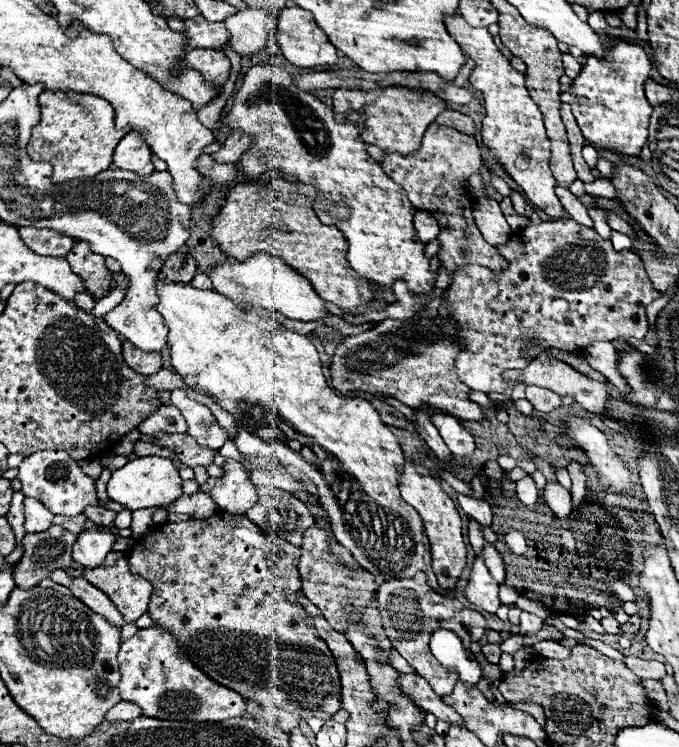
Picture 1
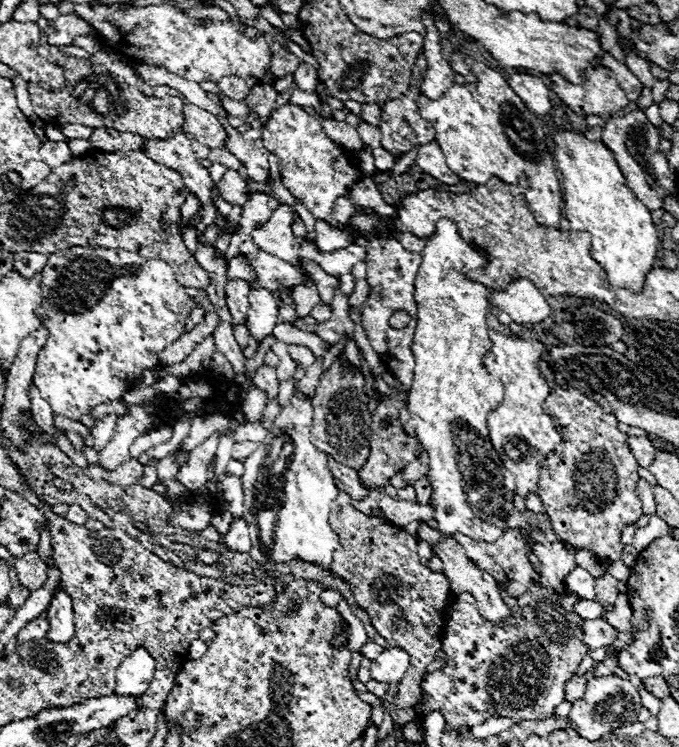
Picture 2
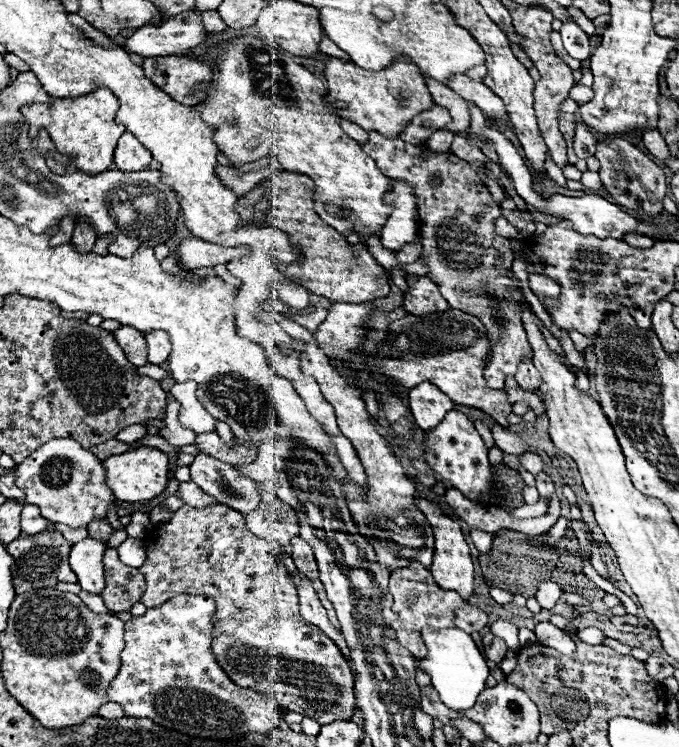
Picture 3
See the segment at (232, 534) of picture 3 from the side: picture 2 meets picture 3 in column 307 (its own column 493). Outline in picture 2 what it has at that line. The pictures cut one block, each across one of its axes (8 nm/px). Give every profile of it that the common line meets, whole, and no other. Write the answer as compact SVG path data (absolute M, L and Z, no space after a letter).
M532 552L528 556L532 568L534 568L534 580L530 582L530 588L526 594L518 596L520 612L512 612L510 618L502 622L488 622L478 614L476 598L468 592L460 592L456 596L456 602L450 612L448 628L442 640L442 650L446 652L446 666L442 670L426 674L422 682L422 712L420 716L428 714L430 710L440 710L446 718L446 724L458 726L462 730L470 730L476 724L482 724L484 720L474 720L474 712L484 716L498 716L498 718L524 718L524 720L542 720L552 718L554 710L560 702L564 702L566 682L576 674L578 664L588 654L588 646L582 644L582 624L584 618L580 618L574 612L574 606L580 602L580 596L564 588L562 592L554 592L552 588L544 588L540 584L540 560Z

